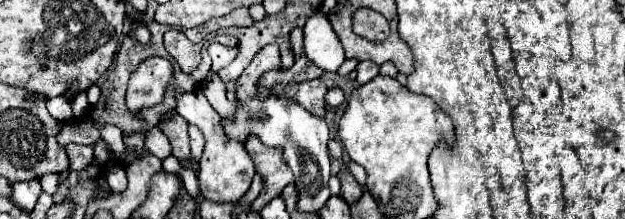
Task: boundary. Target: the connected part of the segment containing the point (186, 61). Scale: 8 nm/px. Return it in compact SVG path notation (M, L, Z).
M171 28L169 32L165 32L165 48L169 50L169 54L177 60L177 64L181 66L181 70L187 74L187 72L193 72L199 62L201 62L201 52L204 41L194 44L187 40L187 36L177 30L177 28Z

